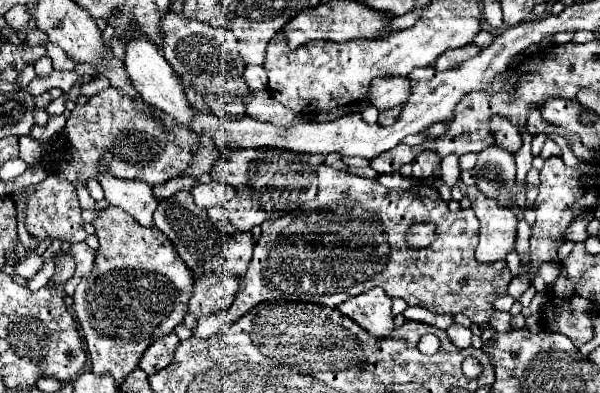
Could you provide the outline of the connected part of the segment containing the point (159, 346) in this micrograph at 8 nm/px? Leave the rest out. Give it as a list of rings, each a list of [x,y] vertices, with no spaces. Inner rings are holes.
[[[175,333],[159,337],[143,351],[139,359],[139,369],[143,369],[147,375],[153,375],[155,371],[167,367],[171,363],[171,355],[177,345],[179,345],[179,337]]]

